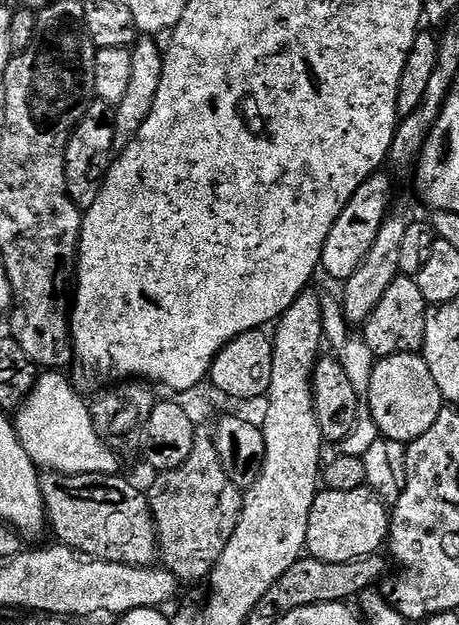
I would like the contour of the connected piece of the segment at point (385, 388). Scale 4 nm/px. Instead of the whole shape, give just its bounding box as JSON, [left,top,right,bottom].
[367,353,443,444]

